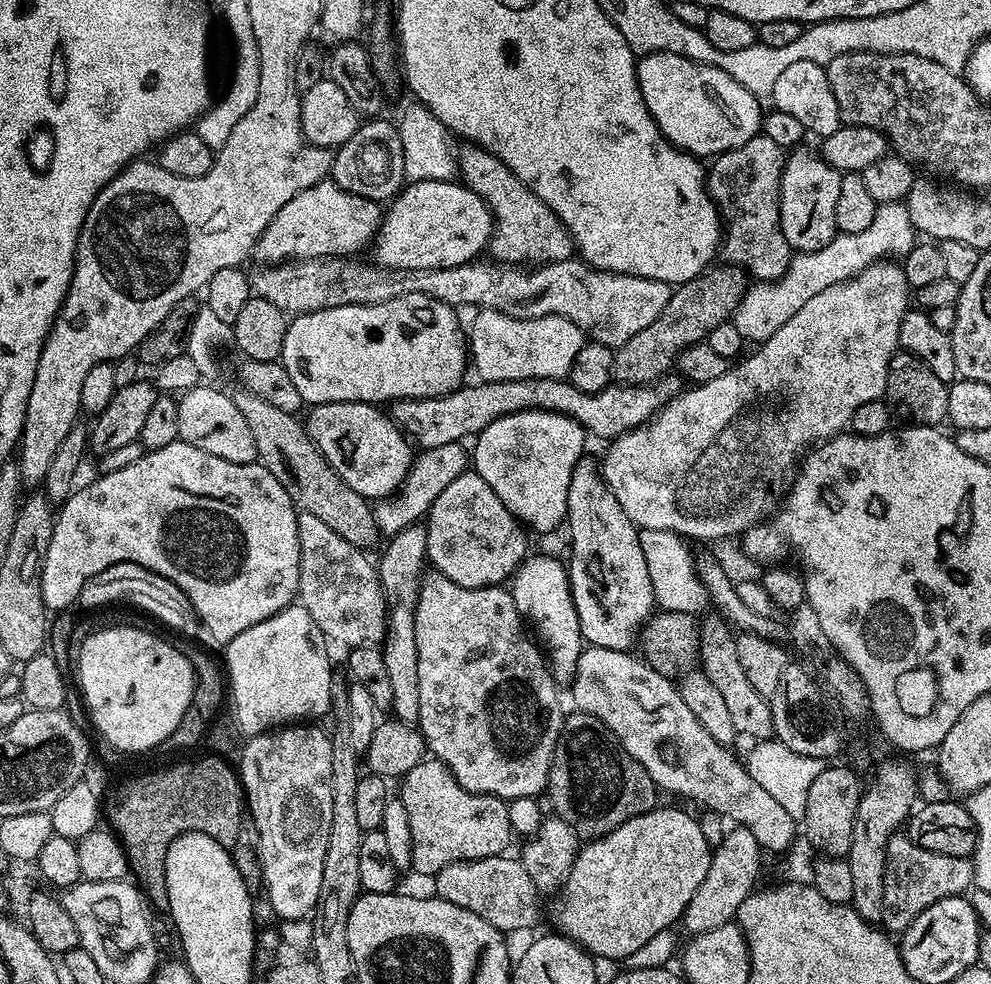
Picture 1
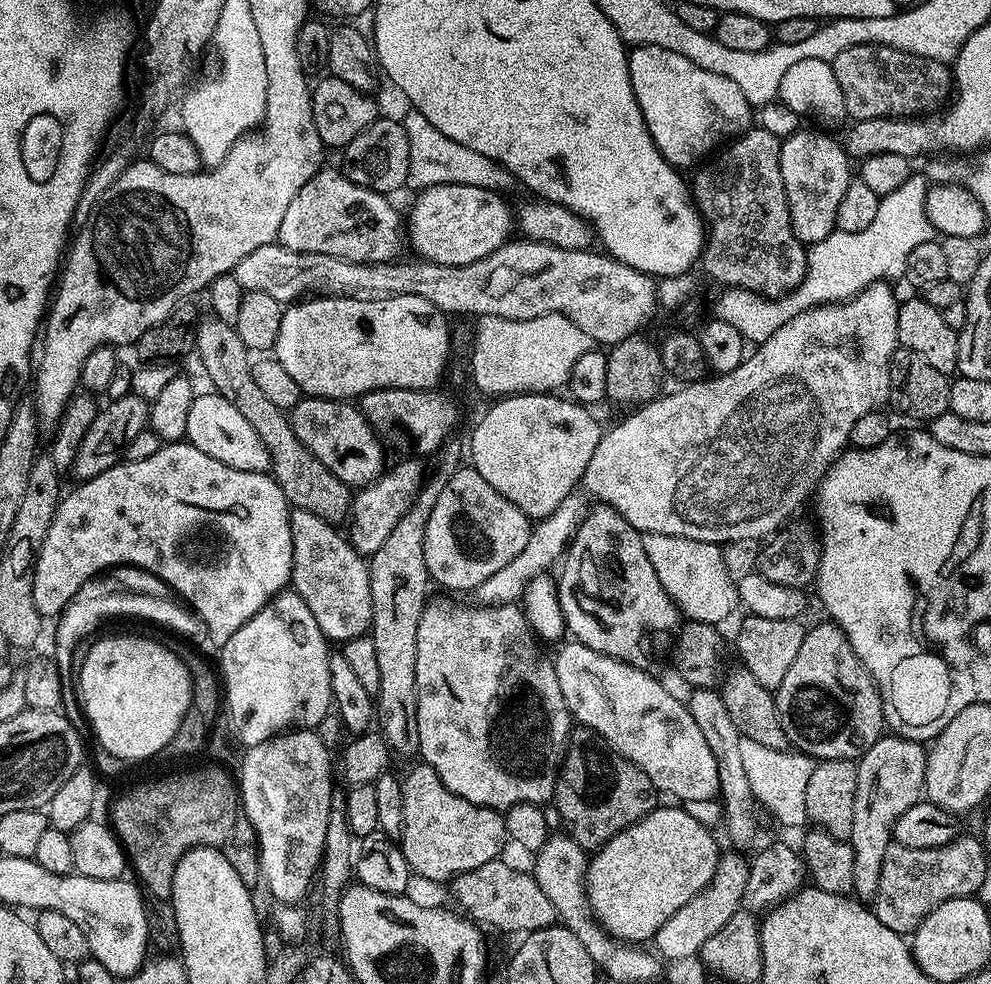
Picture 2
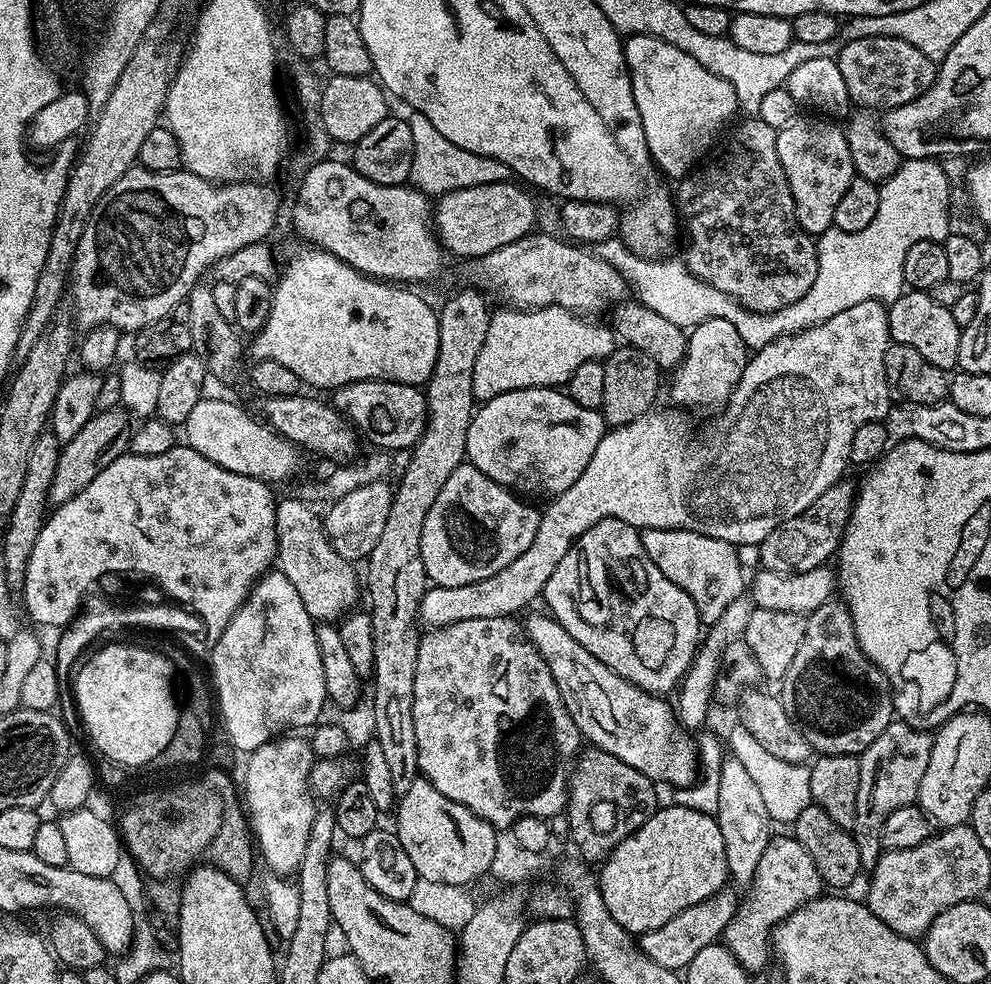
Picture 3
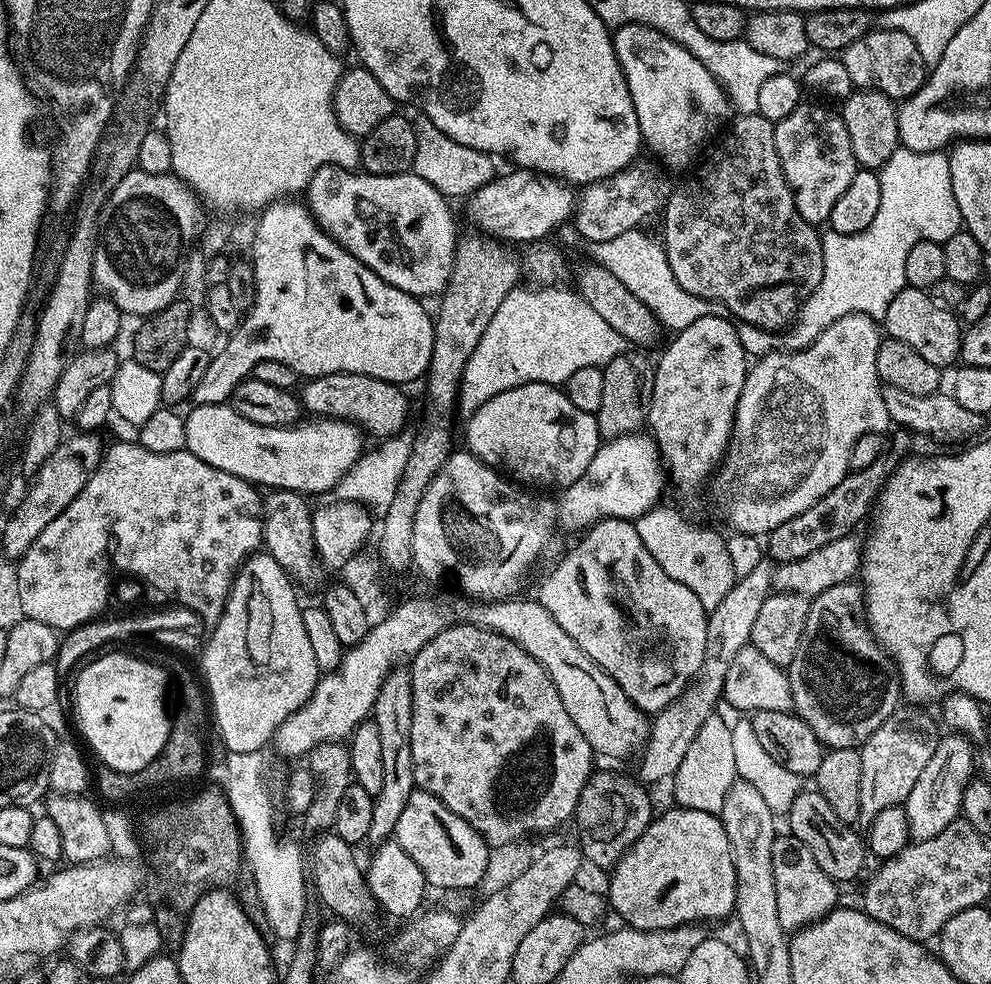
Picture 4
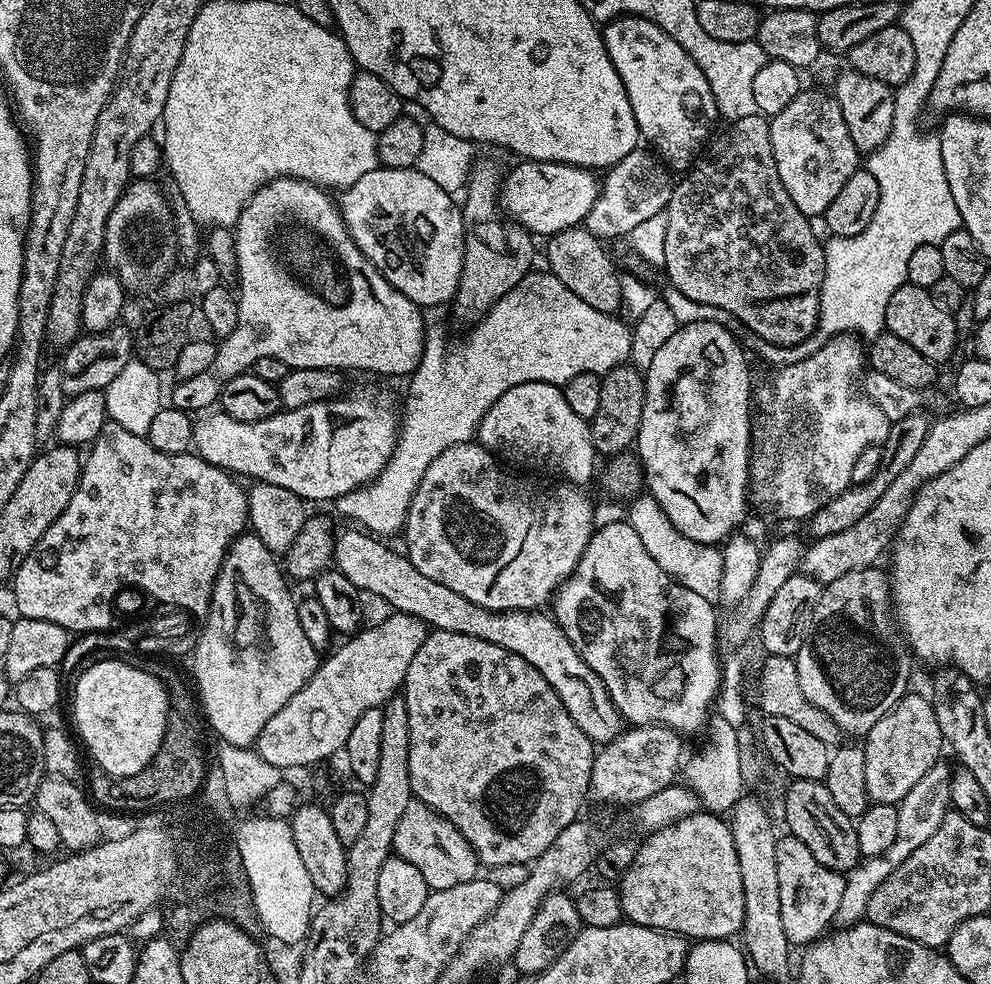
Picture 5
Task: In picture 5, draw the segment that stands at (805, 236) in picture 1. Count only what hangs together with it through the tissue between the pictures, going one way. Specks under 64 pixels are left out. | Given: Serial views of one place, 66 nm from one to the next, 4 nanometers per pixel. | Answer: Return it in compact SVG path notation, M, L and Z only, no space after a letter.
M805 87L782 110L782 114L771 117L770 143L773 147L774 161L782 186L790 194L791 201L798 210L809 218L823 217L824 211L834 202L834 197L846 186L850 174L861 167L862 154L854 146L854 138L850 138L850 130L846 130L846 118L842 118L842 106L838 106L835 95L831 91L819 92L816 88Z

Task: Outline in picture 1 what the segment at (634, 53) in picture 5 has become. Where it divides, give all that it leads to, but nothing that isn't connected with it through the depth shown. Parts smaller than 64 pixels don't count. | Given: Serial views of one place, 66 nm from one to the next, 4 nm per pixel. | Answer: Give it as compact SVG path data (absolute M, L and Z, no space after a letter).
M652 52L649 56L640 56L636 62L636 77L642 98L659 126L660 133L670 144L681 152L689 152L697 158L715 158L721 152L734 150L758 135L762 128L761 101L746 86L738 86L730 74L718 70L699 60L691 60L669 52Z

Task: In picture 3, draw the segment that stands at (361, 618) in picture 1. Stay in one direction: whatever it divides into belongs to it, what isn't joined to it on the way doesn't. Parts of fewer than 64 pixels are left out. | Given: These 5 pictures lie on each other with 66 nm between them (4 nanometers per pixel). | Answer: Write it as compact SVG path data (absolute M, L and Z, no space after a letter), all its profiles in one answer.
M281 499L276 506L276 558L275 563L278 570L286 578L290 578L290 586L298 590L298 598L302 598L302 606L311 614L316 622L336 622L345 614L353 611L357 607L356 595L361 595L362 588L356 585L356 572L353 561L342 558L338 550L332 548L332 542L328 538L327 532L321 517L316 516L316 512L308 504L303 504L300 500Z

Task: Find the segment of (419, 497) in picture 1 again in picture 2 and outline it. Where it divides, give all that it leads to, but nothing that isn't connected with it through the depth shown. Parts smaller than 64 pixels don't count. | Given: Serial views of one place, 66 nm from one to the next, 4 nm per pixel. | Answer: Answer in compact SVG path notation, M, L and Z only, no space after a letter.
M404 458L401 460L404 461L401 464L394 465L392 472L391 468L385 471L377 476L371 484L363 485L351 497L346 539L352 545L354 551L359 552L365 558L371 558L378 550L378 546L382 546L382 542L386 542L386 537L390 534L390 530L394 530L398 518L402 518L402 514L406 514L406 510L412 505L417 494L420 493L420 485L426 476L426 471L424 472L425 461L420 458Z

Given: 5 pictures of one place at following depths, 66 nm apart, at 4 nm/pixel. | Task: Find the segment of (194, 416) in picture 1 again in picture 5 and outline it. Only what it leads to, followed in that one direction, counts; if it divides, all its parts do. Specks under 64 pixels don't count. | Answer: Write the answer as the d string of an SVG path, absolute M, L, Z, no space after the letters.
M360 388L357 392L341 395L339 398L333 398L329 401L312 402L310 406L302 406L301 408L290 408L275 412L270 418L259 420L253 424L240 424L234 418L230 418L222 410L217 411L217 416L212 416L209 420L199 421L196 424L196 438L194 441L195 451L203 460L210 462L214 466L223 468L229 474L235 474L237 477L245 478L249 476L249 481L259 482L261 484L273 484L274 486L282 486L282 490L290 490L301 500L311 502L311 500L328 500L334 502L342 494L350 494L355 488L363 488L364 485L370 483L378 473L384 469L386 462L390 458L390 454L396 445L398 435L398 404L392 401L392 396L384 388Z

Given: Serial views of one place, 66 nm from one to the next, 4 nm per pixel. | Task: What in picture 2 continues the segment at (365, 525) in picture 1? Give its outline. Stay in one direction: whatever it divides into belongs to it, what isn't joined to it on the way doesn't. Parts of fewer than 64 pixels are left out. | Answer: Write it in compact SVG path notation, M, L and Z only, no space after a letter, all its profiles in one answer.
M206 316L206 319L203 317L197 323L194 352L200 358L213 391L236 406L242 417L246 418L246 422L257 431L263 445L271 454L271 475L289 505L295 509L300 508L318 514L331 524L338 524L341 519L342 522L351 511L351 487L326 469L314 454L310 454L298 442L285 411L270 402L266 394L255 385L251 355L235 327L213 316Z

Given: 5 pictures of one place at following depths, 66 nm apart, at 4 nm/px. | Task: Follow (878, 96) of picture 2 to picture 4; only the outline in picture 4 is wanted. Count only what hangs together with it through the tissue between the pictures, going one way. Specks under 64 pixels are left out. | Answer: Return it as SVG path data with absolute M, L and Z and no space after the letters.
M877 27L867 32L858 38L858 42L850 42L850 46L844 48L842 61L850 74L850 82L857 89L869 88L897 102L903 102L914 95L926 79L926 65L916 40L902 34L902 30Z

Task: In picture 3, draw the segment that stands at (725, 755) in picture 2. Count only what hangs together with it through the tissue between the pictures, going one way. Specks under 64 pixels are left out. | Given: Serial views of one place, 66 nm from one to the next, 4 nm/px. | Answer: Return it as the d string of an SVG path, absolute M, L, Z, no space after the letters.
M729 755L721 764L721 782L718 787L718 810L715 814L718 826L722 830L722 842L726 846L726 862L728 863L728 875L731 883L736 883L735 887L740 890L747 889L754 878L754 870L758 870L758 862L761 861L762 854L765 853L767 843L774 835L774 821L770 813L766 810L766 805L762 802L761 793L757 789L753 779L746 774L745 767L732 755Z

